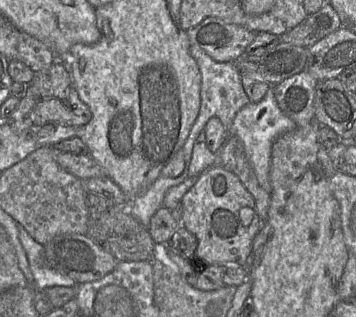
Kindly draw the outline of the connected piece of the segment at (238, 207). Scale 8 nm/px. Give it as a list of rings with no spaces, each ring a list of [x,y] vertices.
[[[212,166],[203,171],[195,184],[185,193],[181,201],[182,225],[198,240],[195,256],[202,258],[209,266],[245,266],[252,251],[253,240],[262,227],[256,202],[241,180],[222,166]]]

